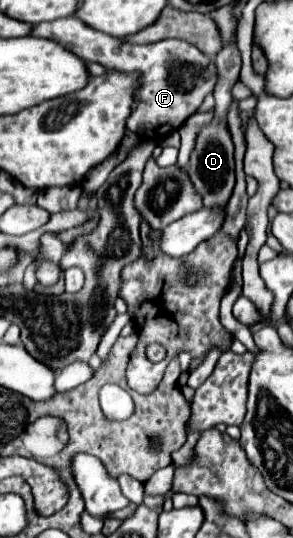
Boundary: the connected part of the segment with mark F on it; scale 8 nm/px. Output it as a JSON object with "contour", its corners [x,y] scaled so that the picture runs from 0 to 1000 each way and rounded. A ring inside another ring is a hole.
{"contour":[[[225,30],[171,41],[137,41],[109,48],[102,67],[137,67],[184,74],[232,89],[246,100],[294,115],[341,115],[355,126],[396,126],[416,134],[478,130],[485,149],[464,171],[457,208],[437,223],[437,242],[485,260],[546,264],[567,249],[608,242],[628,223],[642,223],[696,190],[703,175],[730,167],[737,156],[737,119],[696,97],[635,82],[628,74],[546,74],[526,82],[423,82],[403,71],[355,67],[348,59],[273,45],[259,30]]]}

